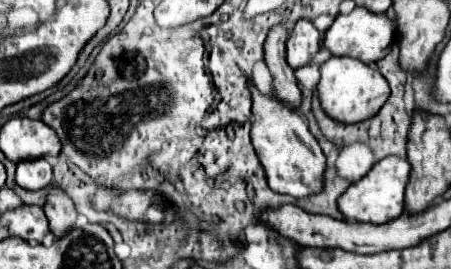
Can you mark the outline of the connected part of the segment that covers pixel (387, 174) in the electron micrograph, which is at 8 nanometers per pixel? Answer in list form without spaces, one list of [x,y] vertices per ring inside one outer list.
[[[386,156],[378,164],[374,164],[374,168],[362,180],[350,184],[350,188],[338,198],[338,208],[342,208],[346,218],[354,222],[384,224],[388,220],[394,220],[402,214],[402,198],[410,180],[410,172],[412,166],[408,160],[398,156]]]

